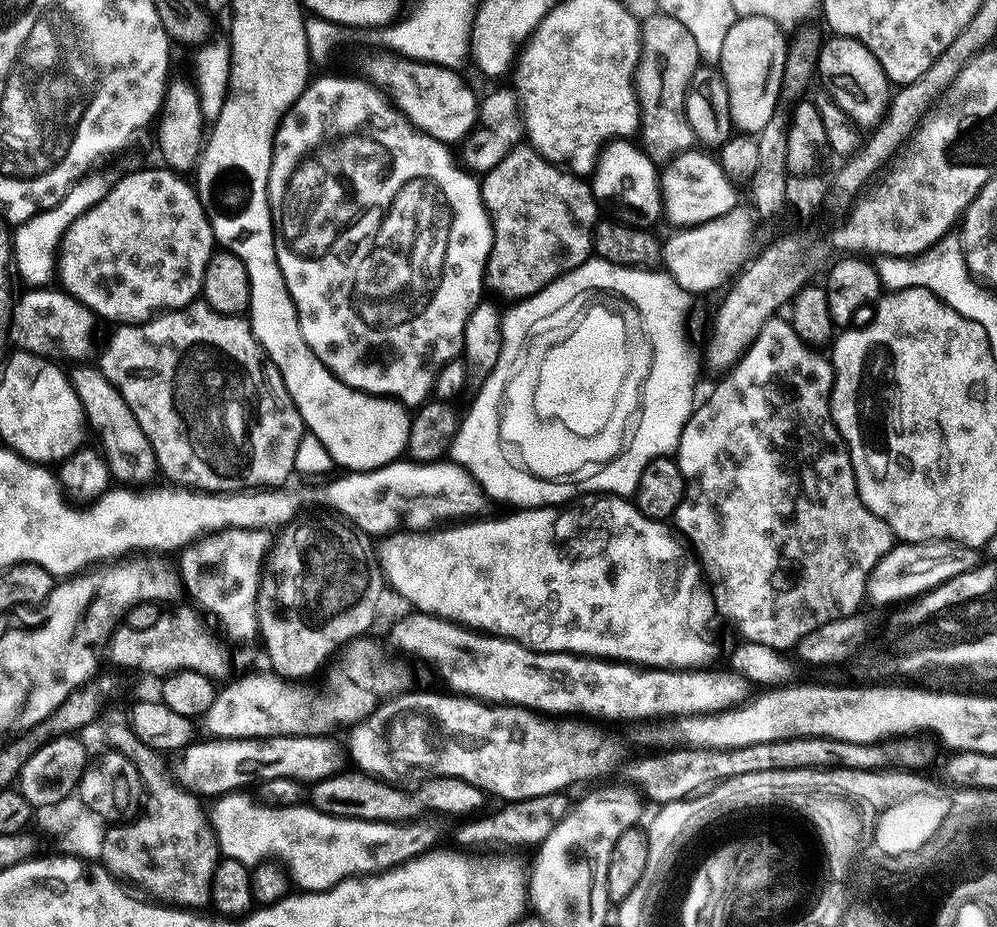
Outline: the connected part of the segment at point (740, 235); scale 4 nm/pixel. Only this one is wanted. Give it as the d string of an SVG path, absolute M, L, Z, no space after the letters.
M737 206L722 218L714 218L693 228L680 228L662 244L662 264L682 290L699 294L712 292L725 284L741 269L740 259L748 252L752 242L752 216L747 207Z

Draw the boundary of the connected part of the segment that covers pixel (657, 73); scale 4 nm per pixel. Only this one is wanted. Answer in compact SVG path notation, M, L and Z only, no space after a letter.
M663 14L649 16L643 21L640 29L640 62L634 77L642 121L638 136L644 139L644 152L658 166L680 157L697 143L686 118L684 103L690 78L701 64L698 42L694 42L690 30L686 30L682 22Z

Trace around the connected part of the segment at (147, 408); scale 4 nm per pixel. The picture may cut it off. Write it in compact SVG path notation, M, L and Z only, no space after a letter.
M193 302L184 308L174 308L159 313L143 324L125 324L115 329L117 332L108 340L104 353L100 356L98 367L112 385L126 398L126 406L134 410L134 418L138 418L138 426L150 438L150 446L156 455L156 467L165 476L165 481L176 486L183 486L202 492L238 492L241 490L259 490L275 488L283 485L288 475L293 475L295 454L299 440L306 433L304 419L298 414L290 394L286 390L286 382L282 382L282 374L274 362L262 350L262 346L254 338L251 323L244 316L227 316L218 314L203 302Z

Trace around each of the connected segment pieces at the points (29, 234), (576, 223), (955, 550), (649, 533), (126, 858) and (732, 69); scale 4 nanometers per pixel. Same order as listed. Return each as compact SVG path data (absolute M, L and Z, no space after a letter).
M85 178L79 181L68 191L66 198L58 202L58 206L39 212L34 218L30 218L24 224L15 225L11 233L12 258L14 272L25 280L28 286L48 286L53 283L58 272L58 249L64 241L64 235L68 228L86 210L90 210L108 192L109 181L92 180Z
M513 148L510 154L506 154L506 158L502 158L502 162L498 162L498 166L483 173L480 193L488 215L492 218L492 253L486 265L486 284L491 291L493 288L504 296L515 298L534 296L547 284L553 284L559 276L585 264L593 255L592 234L601 215L601 205L592 193L591 183L561 165L551 164L535 148Z
M927 540L921 544L897 543L885 554L878 566L874 568L871 578L868 580L868 596L876 604L896 604L908 602L915 597L920 597L932 588L938 587L947 579L954 578L955 575L964 576L977 567L977 549L967 548L965 544L959 544L957 540Z
M588 494L569 503L560 511L549 506L509 512L512 512L509 516L500 516L497 520L476 518L471 522L456 522L451 526L440 526L435 530L401 530L385 535L378 544L378 559L387 587L391 591L393 588L402 599L409 600L413 604L411 607L417 612L440 616L444 620L451 620L473 630L494 636L504 636L507 640L516 640L519 644L525 644L527 648L533 648L536 652L574 652L582 656L619 660L646 668L695 670L713 663L711 660L715 658L718 650L717 641L713 639L709 644L704 644L704 640L696 640L696 632L688 628L688 616L684 616L684 588L692 588L692 580L696 580L696 575L700 572L692 572L692 568L684 564L684 559L689 553L685 545L673 535L665 521L646 518L646 514L638 511L631 499L611 494Z
M127 723L112 724L109 726L108 732L107 747L111 751L121 752L126 759L136 765L140 783L146 793L142 800L142 812L144 808L145 816L137 815L132 818L137 818L137 820L129 819L127 822L117 823L105 831L99 863L121 881L133 880L134 883L141 884L149 892L147 895L157 901L189 910L203 909L203 904L207 905L211 901L214 870L222 857L205 809L200 809L201 801L188 789L179 787L175 779L170 778L169 769L168 772L164 769L165 757L161 753L155 752L150 746L146 746L141 740L137 740L132 735L132 730Z
M741 16L726 33L718 67L730 98L733 129L741 133L760 133L781 103L780 87L790 43L784 36L785 29L762 16Z

